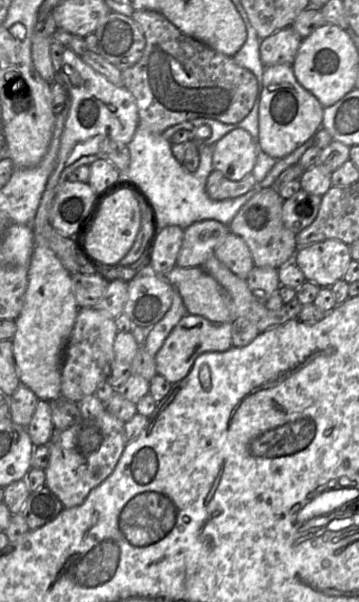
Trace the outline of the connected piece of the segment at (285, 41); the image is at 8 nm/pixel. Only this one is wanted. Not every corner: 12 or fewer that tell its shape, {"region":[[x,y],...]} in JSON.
{"region":[[292,26],[260,41],[264,66],[292,65],[302,39]]}

